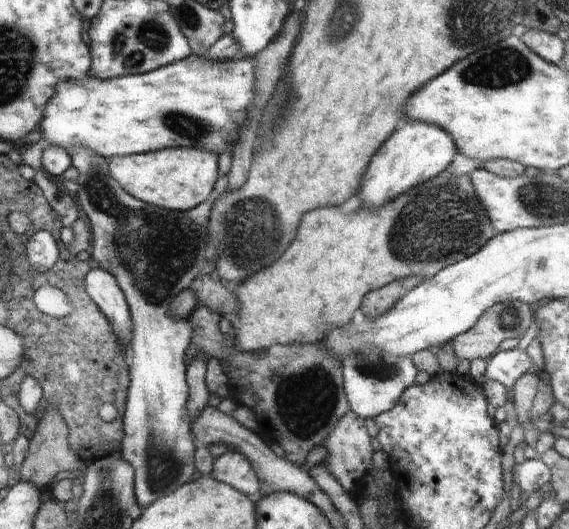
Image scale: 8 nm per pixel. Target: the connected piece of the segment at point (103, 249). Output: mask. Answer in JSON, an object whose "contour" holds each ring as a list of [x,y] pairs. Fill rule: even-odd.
{"contour":[[[72,146],[67,149],[72,165],[78,171],[76,182],[78,190],[74,197],[79,209],[91,228],[91,262],[97,267],[109,271],[119,282],[120,289],[131,308],[133,334],[130,345],[130,391],[127,393],[126,415],[123,417],[124,437],[120,445],[122,457],[135,469],[135,493],[142,509],[169,493],[182,487],[196,471],[196,447],[192,443],[190,416],[186,409],[189,398],[187,384],[187,357],[191,348],[195,327],[186,319],[174,319],[171,304],[176,296],[203,273],[202,263],[206,261],[206,243],[208,243],[208,217],[217,201],[227,191],[228,176],[219,177],[214,189],[206,201],[195,208],[181,212],[164,209],[149,204],[129,194],[110,174],[109,158],[96,153],[96,150],[84,146]],[[128,231],[132,231],[132,245],[128,245]]]}

